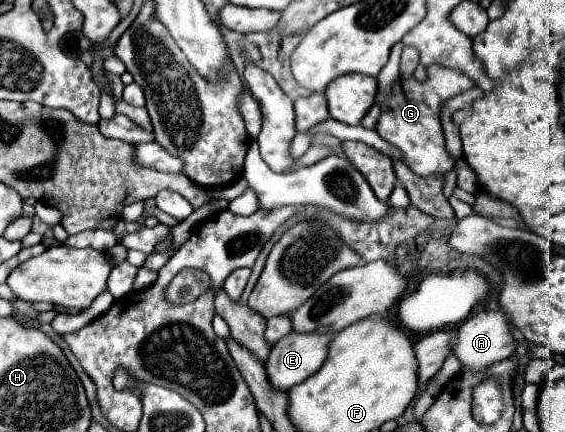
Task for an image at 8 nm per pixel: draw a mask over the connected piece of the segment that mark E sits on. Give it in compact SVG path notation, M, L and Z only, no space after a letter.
M289 333L281 341L277 341L271 347L269 359L265 363L265 371L267 371L267 377L269 377L267 381L271 383L271 387L275 391L289 391L293 385L303 383L307 377L311 377L315 371L319 371L319 367L327 359L327 345L329 345L329 341L331 341L331 333L327 333L327 335Z

